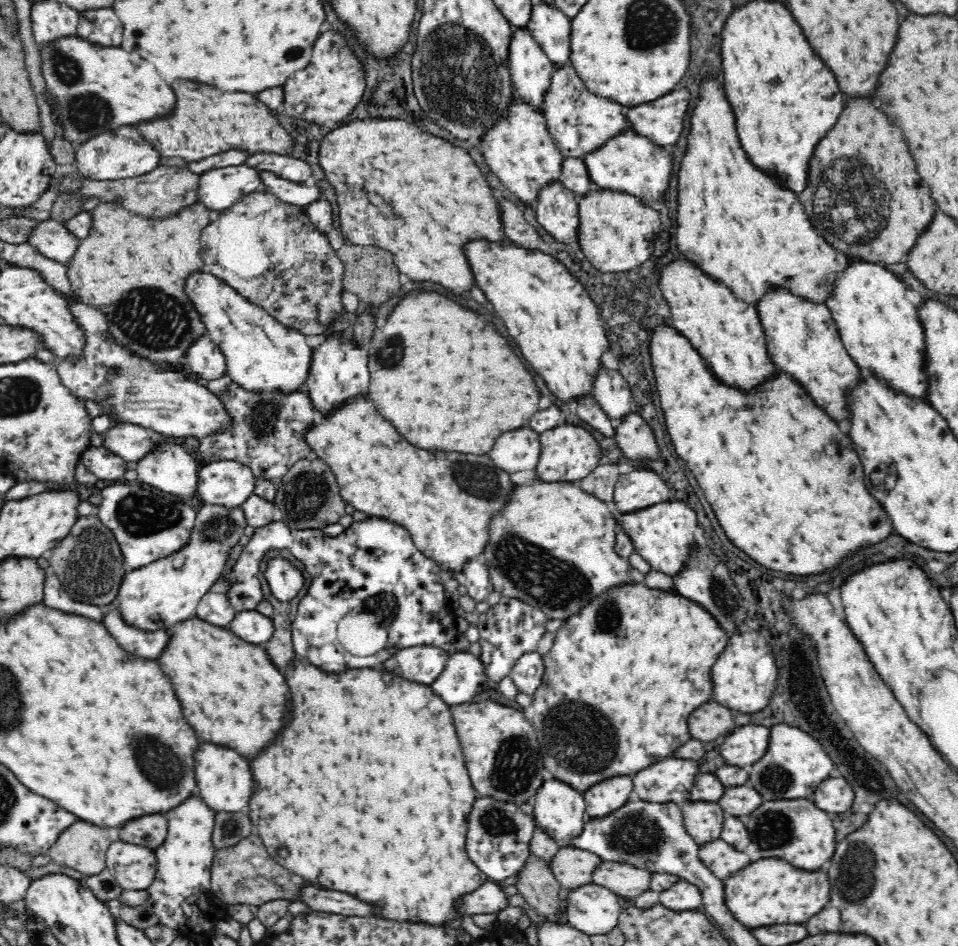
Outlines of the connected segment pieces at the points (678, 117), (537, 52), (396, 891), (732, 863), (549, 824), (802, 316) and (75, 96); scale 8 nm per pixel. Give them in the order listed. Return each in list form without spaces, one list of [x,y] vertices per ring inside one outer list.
[[[672,90],[648,104],[630,108],[626,112],[626,120],[638,134],[650,138],[654,144],[674,144],[680,138],[688,100],[690,94],[686,90]]]
[[[527,25],[513,26],[507,47],[507,67],[511,84],[517,94],[536,107],[550,82],[553,62],[532,36]]]
[[[296,661],[293,663],[292,668],[286,670],[286,676],[290,676],[290,688],[294,688],[294,724],[290,724],[290,732],[286,732],[286,736],[282,736],[278,744],[270,746],[266,752],[262,752],[262,756],[258,756],[258,760],[250,762],[254,764],[253,778],[257,786],[248,815],[252,819],[255,833],[262,839],[263,846],[294,879],[312,882],[314,885],[320,884],[324,888],[340,890],[346,894],[356,894],[354,898],[366,902],[370,906],[370,914],[379,919],[418,926],[459,927],[463,917],[468,915],[468,912],[465,912],[468,896],[486,884],[490,877],[474,864],[469,851],[466,852],[468,822],[478,798],[466,770],[458,736],[454,732],[452,713],[448,712],[449,705],[442,702],[442,699],[438,700],[438,697],[430,692],[430,686],[406,684],[406,680],[398,680],[386,672],[358,668],[354,672],[344,672],[342,676],[338,676],[324,674],[312,668],[306,661],[302,664]]]
[[[721,838],[703,844],[700,847],[700,855],[705,865],[720,880],[730,878],[744,864],[748,866],[752,862],[748,852],[736,848],[733,844],[728,844]]]
[[[550,779],[538,789],[533,803],[535,807],[532,816],[538,830],[544,831],[551,839],[554,839],[560,848],[573,846],[573,840],[582,834],[587,819],[583,794],[556,779]]]
[[[782,284],[768,288],[755,301],[755,307],[772,364],[795,375],[817,404],[842,422],[842,390],[858,376],[859,367],[846,350],[828,307]]]
[[[78,36],[59,40],[53,46],[41,46],[41,70],[45,83],[56,92],[60,100],[61,116],[69,124],[66,133],[70,133],[70,142],[82,144],[108,129],[140,122],[152,122],[156,118],[166,118],[176,108],[178,98],[168,86],[168,82],[158,74],[152,62],[142,58],[136,52],[126,52],[122,48],[102,48]]]

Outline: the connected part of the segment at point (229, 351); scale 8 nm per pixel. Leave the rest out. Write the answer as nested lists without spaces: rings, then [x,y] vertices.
[[[202,272],[202,274],[190,276],[188,290],[190,290],[190,296],[194,296],[193,301],[201,312],[202,320],[206,323],[209,337],[225,354],[227,374],[234,384],[252,395],[282,393],[282,395],[290,396],[308,389],[314,350],[306,343],[306,336],[280,324],[262,307],[240,296],[238,291],[213,274]]]

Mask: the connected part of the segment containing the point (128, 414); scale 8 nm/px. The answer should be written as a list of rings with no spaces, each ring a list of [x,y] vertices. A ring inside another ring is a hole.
[[[84,303],[72,304],[77,319],[88,332],[89,344],[85,359],[64,359],[56,363],[62,384],[82,401],[91,399],[104,404],[107,414],[117,421],[138,424],[166,436],[194,436],[198,440],[212,435],[229,434],[237,427],[233,413],[222,401],[220,394],[194,382],[178,371],[166,371],[154,364],[131,355],[112,340],[104,314]],[[106,392],[113,392],[114,400],[107,400]]]

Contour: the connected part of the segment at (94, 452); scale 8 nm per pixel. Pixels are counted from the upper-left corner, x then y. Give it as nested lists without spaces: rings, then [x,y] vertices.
[[[90,447],[82,455],[81,463],[88,472],[92,472],[101,480],[127,482],[124,478],[130,468],[135,469],[136,463],[124,460],[119,454],[112,452],[108,447]]]

